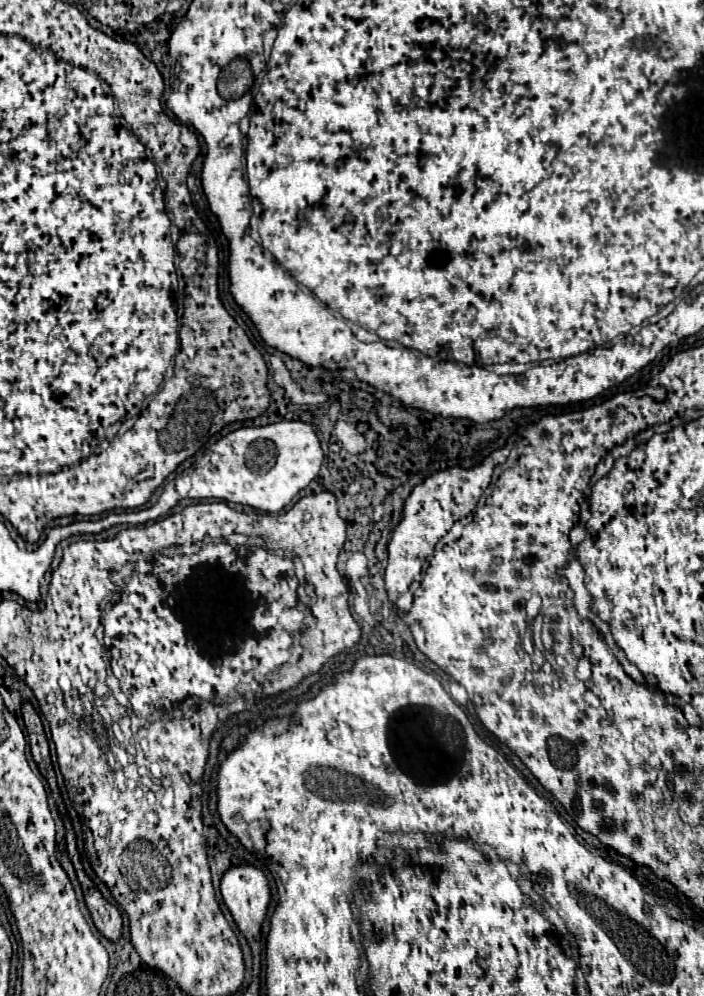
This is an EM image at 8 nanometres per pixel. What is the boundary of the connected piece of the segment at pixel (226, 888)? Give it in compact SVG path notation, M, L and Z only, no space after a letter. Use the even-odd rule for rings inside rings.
M234 866L222 876L220 892L222 892L222 898L224 898L226 906L230 908L238 928L240 928L240 932L248 938L253 957L252 976L254 980L258 980L262 967L260 932L262 932L262 922L266 918L266 910L268 910L270 898L272 898L270 886L268 886L268 878L256 866Z

